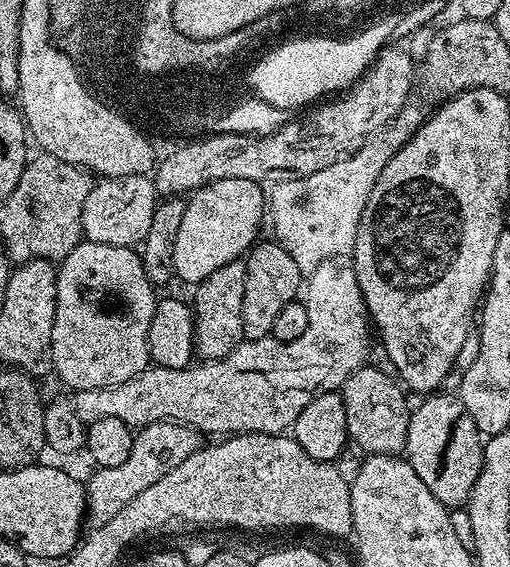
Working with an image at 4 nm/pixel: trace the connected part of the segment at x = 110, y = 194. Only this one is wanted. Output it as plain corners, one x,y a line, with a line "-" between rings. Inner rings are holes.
147,175
124,176
122,179
104,178
95,181
88,192
88,200
84,200
82,213
82,233
85,241
96,244
112,244
113,246
141,247
144,236
148,236
148,228
152,228
152,216
156,205
154,183

